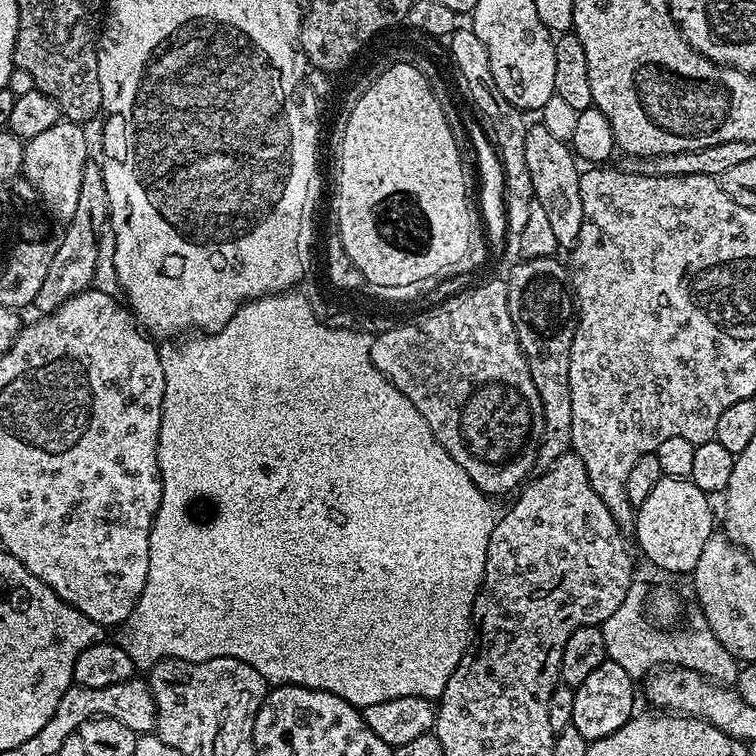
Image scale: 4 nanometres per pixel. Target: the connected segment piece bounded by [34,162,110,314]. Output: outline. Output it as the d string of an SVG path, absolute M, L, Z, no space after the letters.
M89 162L82 172L82 187L78 190L78 206L74 214L67 220L64 237L55 245L56 253L50 263L49 274L43 279L34 303L37 313L47 314L62 306L79 292L86 292L93 287L95 267L98 261L99 238L110 221L108 211L110 202L106 198L106 178L103 167L99 163Z

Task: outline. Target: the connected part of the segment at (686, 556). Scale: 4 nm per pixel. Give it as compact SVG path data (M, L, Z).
M663 476L650 490L646 502L636 508L634 537L640 543L644 556L656 568L664 572L691 574L702 558L702 546L714 534L712 528L712 504L709 493L698 490L691 478L679 480Z

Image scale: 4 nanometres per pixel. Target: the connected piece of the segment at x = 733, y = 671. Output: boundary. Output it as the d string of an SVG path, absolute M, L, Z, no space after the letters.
M640 579L634 580L618 609L600 625L603 642L606 644L607 659L618 663L618 666L634 680L643 679L662 667L678 667L694 670L715 683L725 686L735 685L740 669L739 661L718 642L706 624L697 622L685 631L673 635L664 628L656 630L648 622L647 600L648 589L646 590L645 582Z

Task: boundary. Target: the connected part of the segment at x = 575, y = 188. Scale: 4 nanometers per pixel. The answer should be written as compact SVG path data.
M533 123L526 134L526 167L530 169L530 182L534 182L535 203L546 210L557 245L561 249L571 250L576 244L578 230L582 230L584 219L580 193L582 168L569 141L554 138L544 124Z

